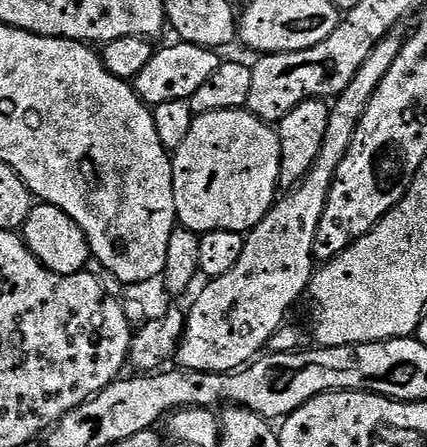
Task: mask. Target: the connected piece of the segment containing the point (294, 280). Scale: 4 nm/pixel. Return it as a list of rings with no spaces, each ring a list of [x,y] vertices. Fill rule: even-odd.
[[[396,37],[381,41],[379,47],[364,63],[364,68],[356,74],[354,81],[341,95],[337,95],[331,104],[326,141],[322,143],[322,153],[310,174],[295,190],[285,194],[288,195],[285,199],[283,196],[272,206],[257,227],[247,232],[238,265],[234,265],[230,273],[203,284],[205,287],[201,289],[196,304],[190,309],[187,308],[184,337],[174,356],[175,362],[180,362],[177,364],[183,370],[217,373],[241,370],[238,365],[240,355],[250,357],[252,343],[256,347],[258,341],[266,341],[268,333],[273,333],[272,329],[279,327],[278,321],[286,321],[282,318],[282,311],[286,309],[286,305],[290,305],[290,301],[294,301],[294,297],[298,297],[298,291],[307,292],[313,286],[314,272],[318,267],[316,234],[328,204],[332,183],[336,180],[336,171],[350,149],[352,139],[374,93],[382,85],[390,67],[394,65],[401,46],[401,40],[396,40]],[[248,319],[262,319],[268,325],[260,329],[262,325],[250,325]],[[246,335],[256,337],[254,341],[250,341],[246,339]]]

